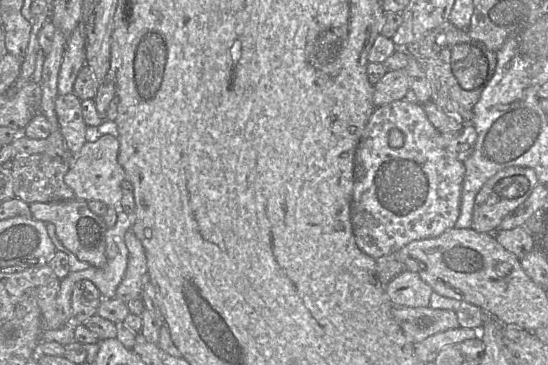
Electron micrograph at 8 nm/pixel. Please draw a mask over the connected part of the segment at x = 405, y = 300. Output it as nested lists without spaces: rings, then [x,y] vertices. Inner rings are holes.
[[[405,270],[385,286],[393,306],[429,307],[433,289],[416,273]]]

